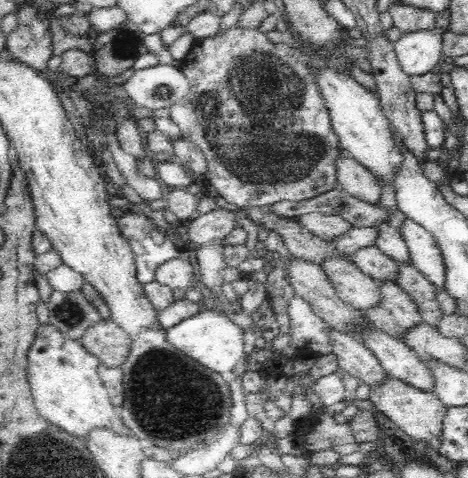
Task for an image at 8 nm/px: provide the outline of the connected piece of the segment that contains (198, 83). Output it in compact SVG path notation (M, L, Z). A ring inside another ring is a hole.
M237 22L228 30L224 30L222 34L197 39L188 54L180 61L180 67L190 81L190 90L184 99L169 107L170 116L180 127L182 138L201 148L207 160L208 171L205 173L207 183L214 186L227 203L234 204L238 208L267 207L284 200L292 202L308 200L337 188L336 159L340 150L339 138L333 131L325 100L316 86L313 72L306 65L304 57L305 55L301 55L287 44L270 42L268 36L260 30L244 28Z

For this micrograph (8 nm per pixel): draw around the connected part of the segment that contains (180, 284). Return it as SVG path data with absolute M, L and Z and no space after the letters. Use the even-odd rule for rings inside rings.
M172 258L155 270L155 281L171 289L189 289L195 278L196 267L194 261Z

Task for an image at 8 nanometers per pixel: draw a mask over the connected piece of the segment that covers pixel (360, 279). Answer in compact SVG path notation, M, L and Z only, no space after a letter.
M340 255L324 258L320 265L328 282L335 288L336 294L344 303L352 306L354 310L363 311L376 306L380 302L379 283L376 282L376 279L368 276L368 273L362 272L360 267L356 266L348 257Z

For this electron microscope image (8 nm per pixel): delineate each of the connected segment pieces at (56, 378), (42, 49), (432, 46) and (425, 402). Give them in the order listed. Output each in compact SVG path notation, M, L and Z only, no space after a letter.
M40 324L35 335L36 338L27 352L26 372L33 402L36 403L40 416L44 417L44 420L52 426L60 428L65 434L82 438L92 427L106 427L111 428L112 431L129 434L129 428L123 423L119 411L112 406L109 392L99 377L100 359L88 352L80 340L65 335L54 324Z
M20 6L15 12L17 27L7 35L5 46L8 51L24 63L42 71L53 55L49 33L49 18L35 6Z
M441 28L403 34L395 42L398 62L404 74L422 76L430 72L442 56Z
M386 375L379 383L370 386L368 400L374 404L375 410L386 415L411 438L427 442L434 449L439 446L442 419L446 416L447 408L433 392L424 392L396 377Z

